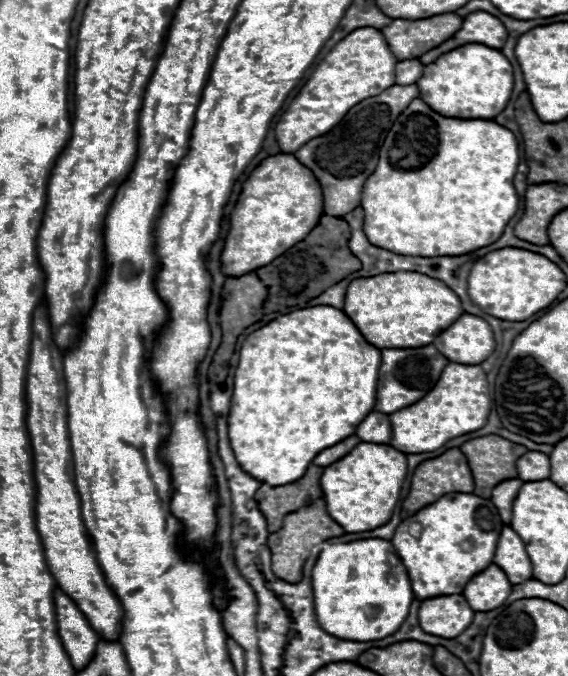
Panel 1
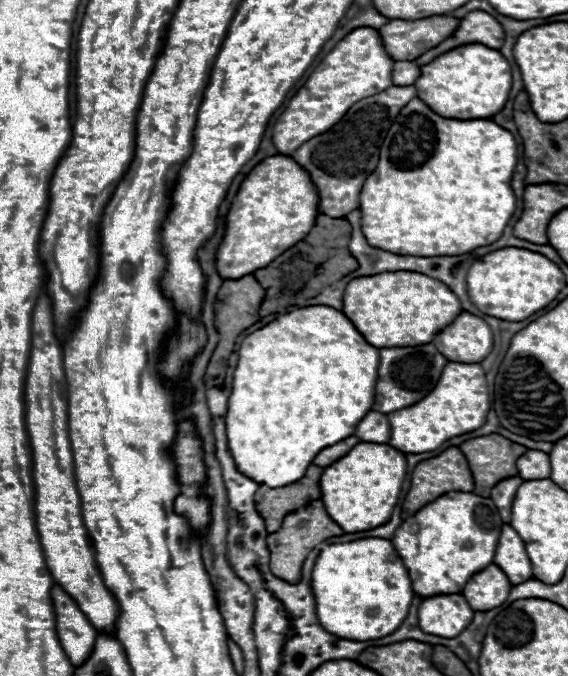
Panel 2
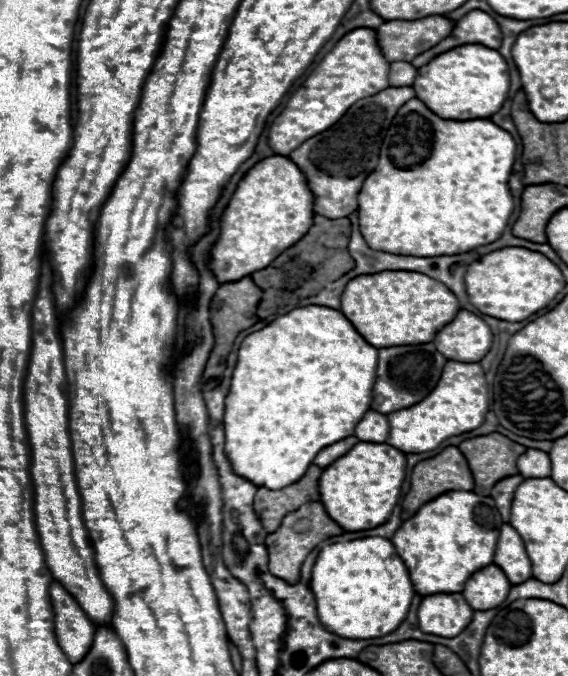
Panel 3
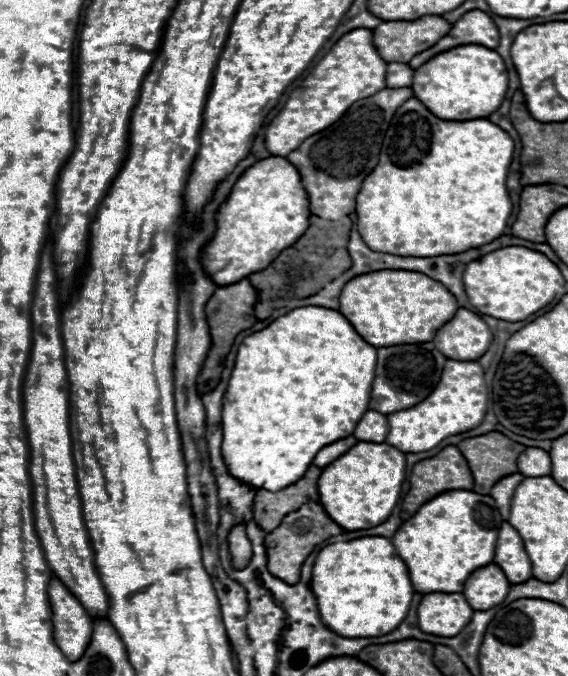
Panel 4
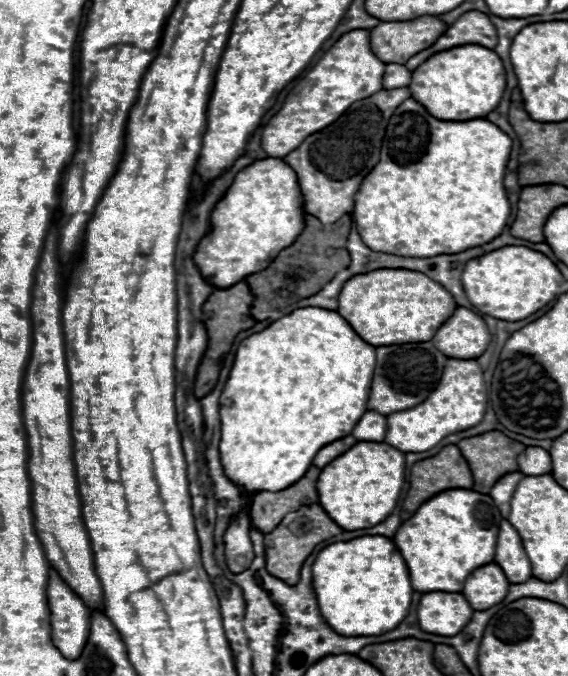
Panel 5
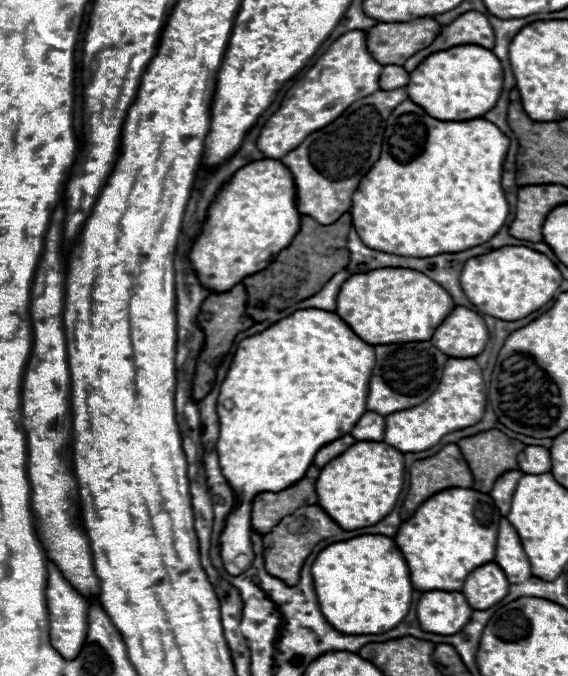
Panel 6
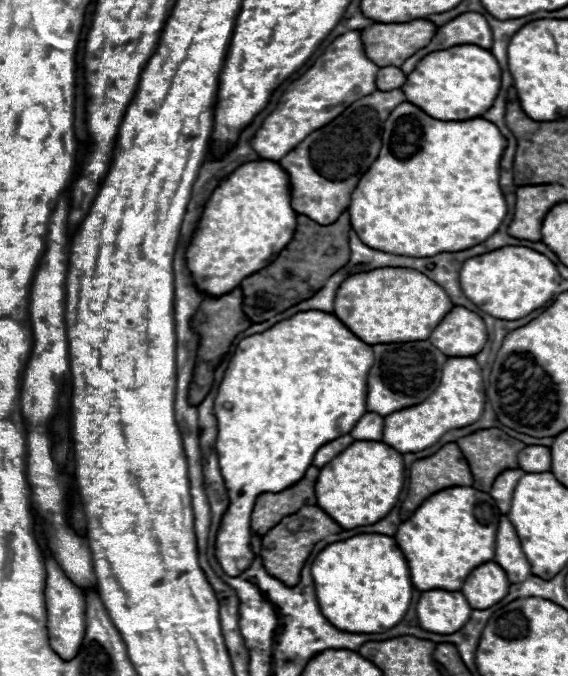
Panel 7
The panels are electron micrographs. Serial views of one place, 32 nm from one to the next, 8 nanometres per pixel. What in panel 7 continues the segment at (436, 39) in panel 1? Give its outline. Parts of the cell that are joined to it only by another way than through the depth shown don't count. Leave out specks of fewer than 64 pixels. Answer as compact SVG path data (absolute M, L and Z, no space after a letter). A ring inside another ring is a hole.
M430 20L406 24L372 24L362 30L364 50L378 66L402 66L420 48L428 46L438 26Z

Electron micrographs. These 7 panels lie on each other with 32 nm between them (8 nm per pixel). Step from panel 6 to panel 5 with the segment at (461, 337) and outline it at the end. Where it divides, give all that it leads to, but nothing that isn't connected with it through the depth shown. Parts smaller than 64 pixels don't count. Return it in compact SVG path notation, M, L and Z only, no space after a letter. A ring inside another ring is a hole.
M456 308L456 314L436 330L432 344L448 358L476 360L492 340L486 322L468 308Z

